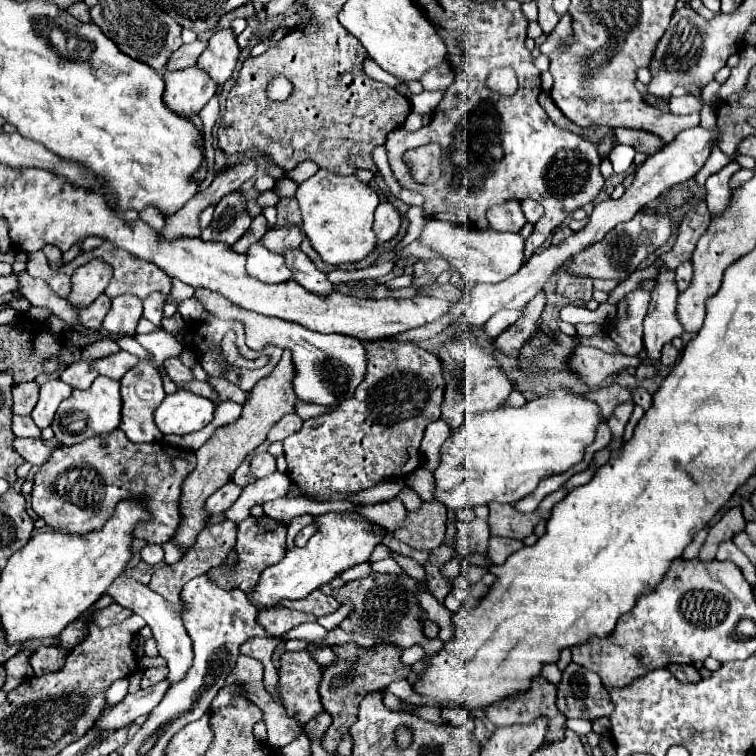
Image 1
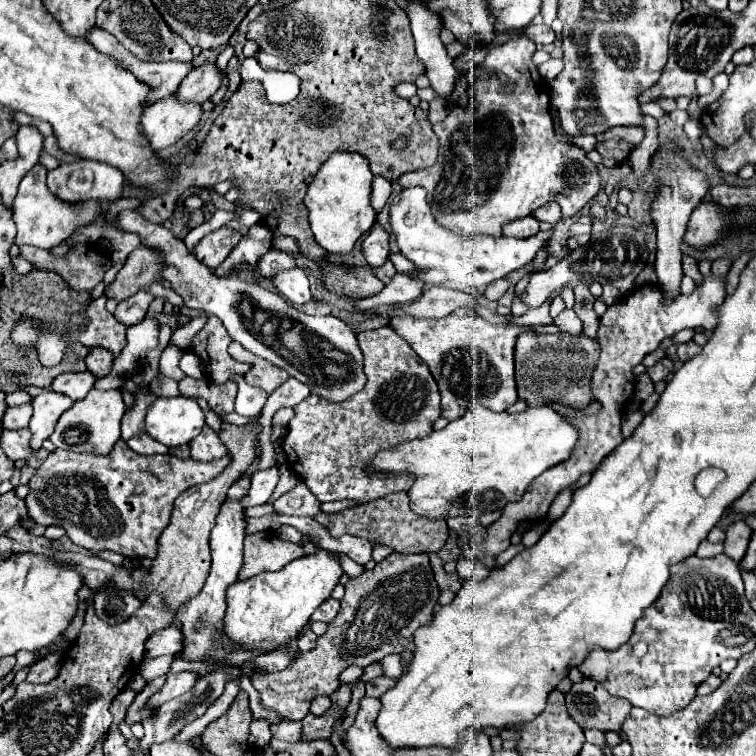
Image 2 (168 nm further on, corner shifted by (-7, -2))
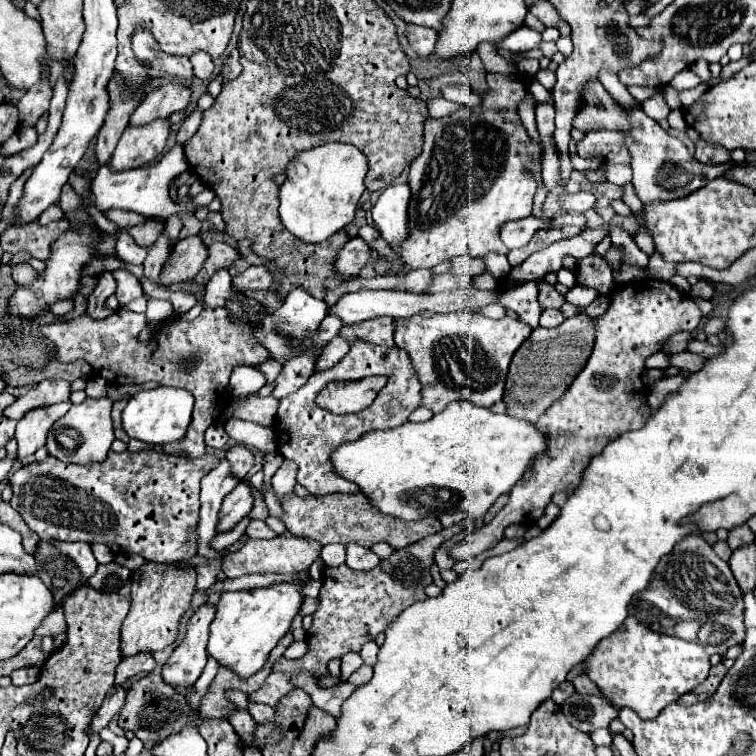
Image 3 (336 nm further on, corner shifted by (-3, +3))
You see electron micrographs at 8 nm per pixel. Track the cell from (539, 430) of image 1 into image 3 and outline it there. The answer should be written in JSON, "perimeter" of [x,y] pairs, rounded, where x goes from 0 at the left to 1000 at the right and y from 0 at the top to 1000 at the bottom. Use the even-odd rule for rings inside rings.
{"perimeter":[[[599,530],[599,533],[594,533],[583,546],[575,546],[570,554],[565,554],[565,557],[560,557],[560,560],[544,560],[544,557],[538,557],[538,560],[522,565],[522,567],[485,570],[485,573],[478,575],[475,581],[470,581],[470,583],[464,583],[464,586],[448,589],[448,591],[438,599],[438,615],[440,615],[440,623],[443,623],[448,631],[454,631],[454,634],[470,639],[470,642],[475,644],[475,649],[488,660],[488,665],[491,665],[493,671],[499,671],[499,673],[501,673],[504,679],[509,679],[509,681],[520,681],[520,684],[528,684],[528,687],[536,687],[536,689],[549,689],[549,687],[560,687],[560,684],[565,684],[565,681],[575,681],[575,684],[578,684],[578,681],[583,681],[583,679],[610,673],[610,676],[618,676],[618,679],[628,687],[631,697],[634,697],[639,681],[642,681],[644,673],[652,668],[652,663],[655,663],[663,652],[679,647],[679,642],[692,631],[697,615],[700,615],[716,597],[721,597],[721,591],[724,591],[724,578],[721,578],[718,573],[713,573],[713,570],[708,567],[708,562],[702,562],[702,560],[697,560],[697,557],[689,557],[689,554],[681,554],[681,552],[673,552],[673,549],[668,549],[668,546],[665,546],[665,549],[655,549],[655,546],[649,546],[644,538],[626,536],[623,530]]]}

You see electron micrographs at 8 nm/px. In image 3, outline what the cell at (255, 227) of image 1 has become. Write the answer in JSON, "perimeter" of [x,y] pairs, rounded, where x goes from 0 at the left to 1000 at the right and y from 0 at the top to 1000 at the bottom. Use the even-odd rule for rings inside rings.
{"perimeter":[[[279,321],[274,327],[276,337],[274,337],[274,345],[269,348],[269,358],[263,358],[263,372],[276,372],[282,366],[282,361],[292,353],[306,353],[306,348],[311,343],[316,343],[316,335],[308,332],[300,321]]]}

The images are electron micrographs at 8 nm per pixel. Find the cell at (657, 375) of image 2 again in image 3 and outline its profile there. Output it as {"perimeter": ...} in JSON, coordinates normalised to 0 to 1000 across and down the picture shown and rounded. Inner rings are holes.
{"perimeter":[[[903,464],[903,467],[896,467],[896,470],[888,472],[888,483],[906,488],[906,493],[925,491],[930,485],[930,480],[933,480],[933,475],[919,470],[919,467],[914,467],[914,464]]]}

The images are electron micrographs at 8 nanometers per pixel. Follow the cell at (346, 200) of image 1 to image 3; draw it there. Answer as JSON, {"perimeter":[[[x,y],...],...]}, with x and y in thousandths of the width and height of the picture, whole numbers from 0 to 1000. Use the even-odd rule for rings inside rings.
{"perimeter":[[[433,189],[417,197],[398,200],[377,224],[377,239],[369,247],[369,287],[382,308],[396,313],[403,321],[422,321],[435,316],[448,303],[456,303],[467,287],[475,269],[475,261],[483,253],[480,237],[485,231],[485,208],[467,192]]]}

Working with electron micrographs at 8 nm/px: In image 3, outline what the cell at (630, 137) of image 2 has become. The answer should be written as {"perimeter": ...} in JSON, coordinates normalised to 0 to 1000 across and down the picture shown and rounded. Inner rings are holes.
{"perimeter":[[[787,104],[787,110],[776,110],[776,126],[771,126],[771,147],[761,152],[761,168],[769,173],[782,171],[829,171],[829,157],[811,136],[808,126],[803,126],[800,115]]]}

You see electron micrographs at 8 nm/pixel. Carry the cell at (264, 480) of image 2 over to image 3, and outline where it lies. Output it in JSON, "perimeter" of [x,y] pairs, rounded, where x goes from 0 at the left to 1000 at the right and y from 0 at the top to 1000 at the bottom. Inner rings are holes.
{"perimeter":[[[316,639],[300,655],[300,660],[295,660],[295,671],[290,676],[290,705],[306,702],[321,684],[327,684],[332,668],[335,668],[332,647],[324,639]]]}

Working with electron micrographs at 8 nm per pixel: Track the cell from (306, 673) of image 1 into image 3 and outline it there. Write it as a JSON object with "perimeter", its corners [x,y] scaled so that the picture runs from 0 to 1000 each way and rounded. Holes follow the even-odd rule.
{"perimeter":[[[620,689],[604,692],[594,700],[583,700],[575,708],[567,708],[565,713],[557,713],[554,718],[546,718],[536,726],[525,726],[515,739],[504,742],[493,755],[467,755],[459,747],[448,750],[430,750],[427,755],[427,776],[422,784],[422,803],[414,811],[414,827],[406,835],[409,840],[409,861],[401,872],[366,872],[361,880],[361,888],[351,898],[351,903],[329,919],[337,930],[351,930],[364,935],[364,930],[380,919],[388,906],[382,903],[382,896],[396,890],[398,885],[406,885],[422,896],[433,893],[433,877],[440,869],[454,869],[462,861],[475,864],[478,856],[488,848],[493,848],[504,835],[509,835],[512,824],[520,821],[536,803],[565,792],[562,776],[570,771],[567,750],[573,747],[573,737],[578,724],[612,702],[620,694]]]}

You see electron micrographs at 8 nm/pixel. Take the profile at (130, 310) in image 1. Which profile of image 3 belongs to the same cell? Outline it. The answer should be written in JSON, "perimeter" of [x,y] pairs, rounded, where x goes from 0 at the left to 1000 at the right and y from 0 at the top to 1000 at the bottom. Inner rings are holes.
{"perimeter":[[[152,356],[149,364],[152,364],[152,372],[155,372],[152,393],[157,396],[160,403],[165,403],[165,401],[171,401],[171,398],[176,398],[176,396],[181,396],[181,393],[189,390],[187,377],[184,377],[181,366],[173,358],[168,358],[168,356]]]}

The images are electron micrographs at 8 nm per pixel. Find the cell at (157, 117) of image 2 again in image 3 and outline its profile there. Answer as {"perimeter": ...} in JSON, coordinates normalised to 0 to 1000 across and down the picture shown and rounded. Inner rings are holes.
{"perimeter":[[[208,157],[205,163],[189,168],[168,168],[144,213],[144,224],[168,226],[189,221],[216,200],[221,179],[224,179],[221,157]]]}

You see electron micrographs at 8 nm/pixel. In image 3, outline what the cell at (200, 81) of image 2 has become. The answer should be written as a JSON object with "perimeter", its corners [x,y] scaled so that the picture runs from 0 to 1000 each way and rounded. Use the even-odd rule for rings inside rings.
{"perimeter":[[[218,110],[213,118],[200,120],[179,144],[171,165],[194,165],[205,157],[218,157],[250,136],[250,115],[242,110]]]}

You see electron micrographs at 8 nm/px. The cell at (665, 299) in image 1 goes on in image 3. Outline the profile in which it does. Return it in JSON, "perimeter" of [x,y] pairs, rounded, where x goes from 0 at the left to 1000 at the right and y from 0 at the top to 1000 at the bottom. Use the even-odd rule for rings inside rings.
{"perimeter":[[[819,139],[819,142],[829,152],[829,160],[832,160],[832,171],[827,171],[821,176],[824,176],[824,192],[829,194],[829,200],[835,205],[835,224],[837,224],[835,245],[851,269],[906,261],[906,258],[927,250],[933,242],[938,242],[938,237],[954,234],[964,224],[975,221],[972,213],[956,216],[956,221],[922,216],[922,210],[909,200],[903,187],[898,187],[888,176],[877,173],[874,165],[869,160],[864,160],[861,155],[856,155],[845,139],[840,139],[840,142]]]}

